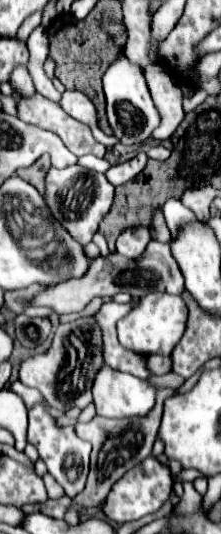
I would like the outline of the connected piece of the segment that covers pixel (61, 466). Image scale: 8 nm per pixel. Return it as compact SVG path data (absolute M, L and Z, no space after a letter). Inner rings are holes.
M37 405L37 407L33 407L29 411L29 435L27 435L27 441L37 447L39 457L47 463L47 471L57 479L57 483L63 485L63 489L65 489L65 493L69 497L83 491L85 481L87 481L87 473L89 473L91 447L89 447L89 443L81 441L75 435L73 427L59 429L55 425L55 419L49 417L49 413L45 411L45 405Z

